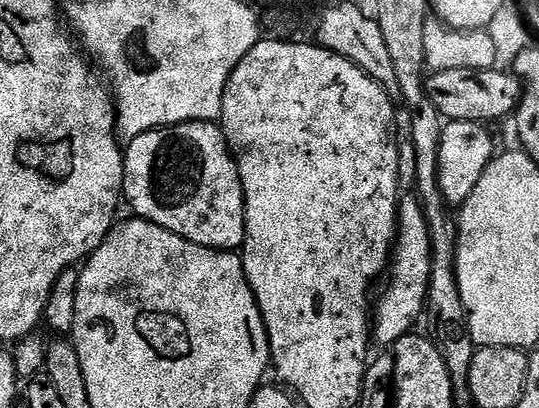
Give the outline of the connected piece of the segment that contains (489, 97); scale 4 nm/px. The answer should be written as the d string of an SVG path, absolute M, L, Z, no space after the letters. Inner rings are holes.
M484 67L481 71L473 69L449 69L448 71L436 71L427 79L427 92L433 101L433 105L443 114L444 120L450 121L473 121L491 125L494 119L503 119L514 116L520 99L523 98L523 85L519 81L518 75L510 70L499 71L495 67Z

